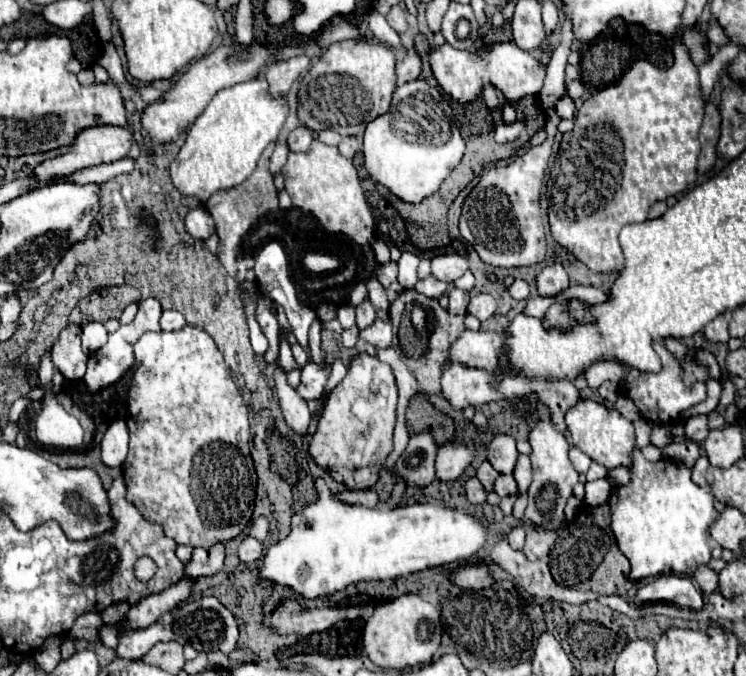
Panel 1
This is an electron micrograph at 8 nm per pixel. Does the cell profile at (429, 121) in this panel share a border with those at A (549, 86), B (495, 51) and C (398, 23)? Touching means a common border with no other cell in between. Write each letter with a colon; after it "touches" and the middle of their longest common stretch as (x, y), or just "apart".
A: apart
B: touches (439, 88)
C: apart

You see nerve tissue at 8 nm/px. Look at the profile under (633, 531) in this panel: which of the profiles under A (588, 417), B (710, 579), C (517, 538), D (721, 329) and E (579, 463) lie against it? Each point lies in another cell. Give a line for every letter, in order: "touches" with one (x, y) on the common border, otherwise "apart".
A: touches (632, 457)
B: touches (696, 568)
C: apart
D: apart
E: apart

